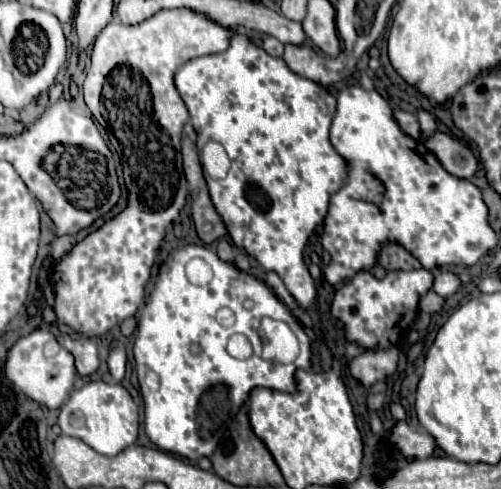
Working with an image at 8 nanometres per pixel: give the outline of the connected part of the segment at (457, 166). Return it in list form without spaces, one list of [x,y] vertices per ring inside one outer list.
[[[436,132],[428,142],[426,142],[426,148],[432,150],[440,164],[454,176],[458,178],[474,178],[476,170],[478,170],[478,160],[474,158],[472,150],[466,148],[464,144],[460,144],[458,140],[442,134],[442,132]]]

